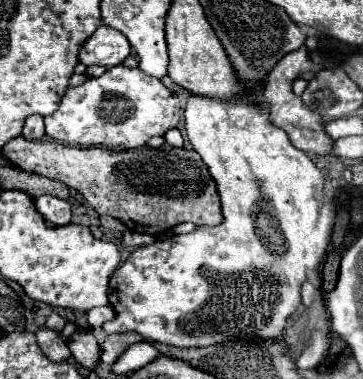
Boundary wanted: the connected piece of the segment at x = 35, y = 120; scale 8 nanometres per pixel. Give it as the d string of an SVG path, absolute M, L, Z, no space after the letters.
M31 115L31 117L25 121L23 137L33 139L33 141L45 137L45 127L43 127L43 117L41 117L41 115Z

